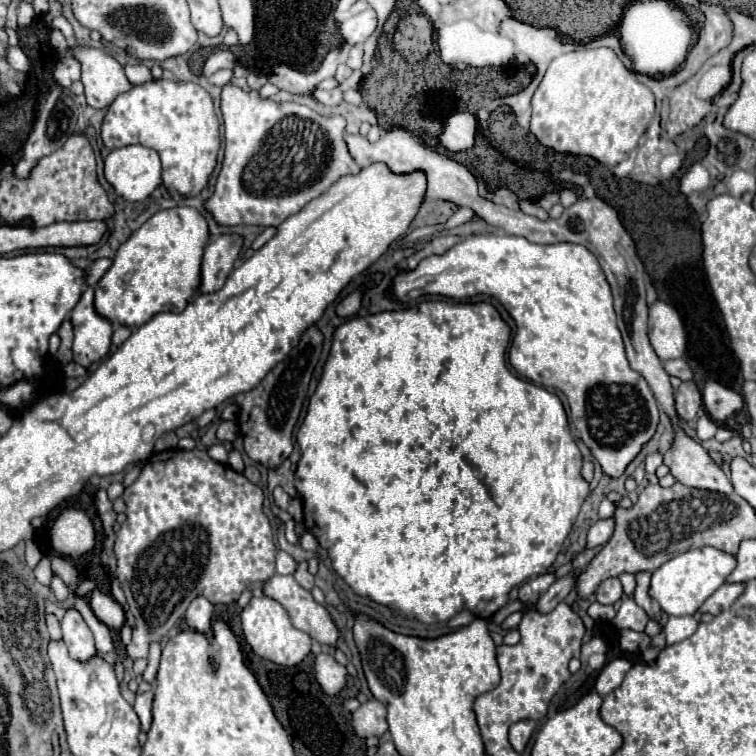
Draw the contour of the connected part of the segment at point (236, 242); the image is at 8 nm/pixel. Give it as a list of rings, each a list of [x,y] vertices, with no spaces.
[[[221,235],[205,247],[203,263],[201,263],[201,293],[213,293],[219,287],[223,287],[227,275],[235,267],[235,261],[239,257],[243,245],[241,235]]]

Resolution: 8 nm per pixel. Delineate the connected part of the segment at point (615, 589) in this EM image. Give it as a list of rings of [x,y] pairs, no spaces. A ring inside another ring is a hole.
[[[611,577],[611,579],[605,579],[599,587],[597,587],[597,591],[595,591],[595,599],[599,601],[599,603],[603,603],[603,605],[613,605],[617,599],[621,599],[623,597],[623,589],[621,589],[621,583],[619,583],[619,579],[615,579],[615,577]]]

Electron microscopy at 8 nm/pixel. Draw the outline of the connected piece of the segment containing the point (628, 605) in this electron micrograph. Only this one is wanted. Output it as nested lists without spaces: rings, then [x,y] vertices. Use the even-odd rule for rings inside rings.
[[[623,601],[617,617],[613,619],[613,625],[617,629],[633,629],[633,631],[643,631],[647,623],[647,613],[635,603],[635,601]]]

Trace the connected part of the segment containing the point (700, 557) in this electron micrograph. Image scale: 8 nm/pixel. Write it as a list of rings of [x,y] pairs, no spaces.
[[[715,547],[691,549],[671,557],[653,573],[649,595],[661,605],[667,615],[695,615],[705,599],[709,599],[727,581],[733,569],[735,557],[727,555],[725,551],[719,551]]]

